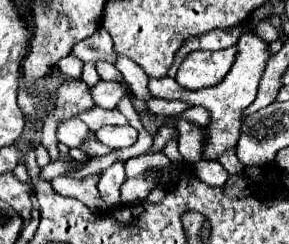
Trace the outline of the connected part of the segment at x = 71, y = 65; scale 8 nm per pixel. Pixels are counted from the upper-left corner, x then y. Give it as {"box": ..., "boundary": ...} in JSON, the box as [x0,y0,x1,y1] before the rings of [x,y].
{"box":[58,57,84,79],"boundary":[[[64,57],[64,61],[60,61],[58,69],[62,73],[68,75],[72,79],[81,79],[82,67],[84,67],[84,61],[80,61],[78,57]]]}

